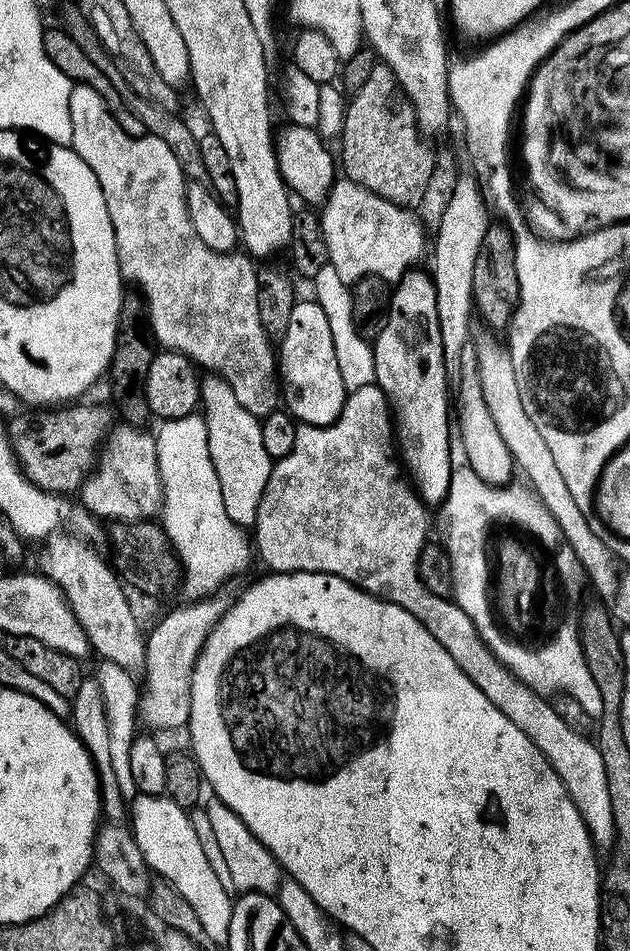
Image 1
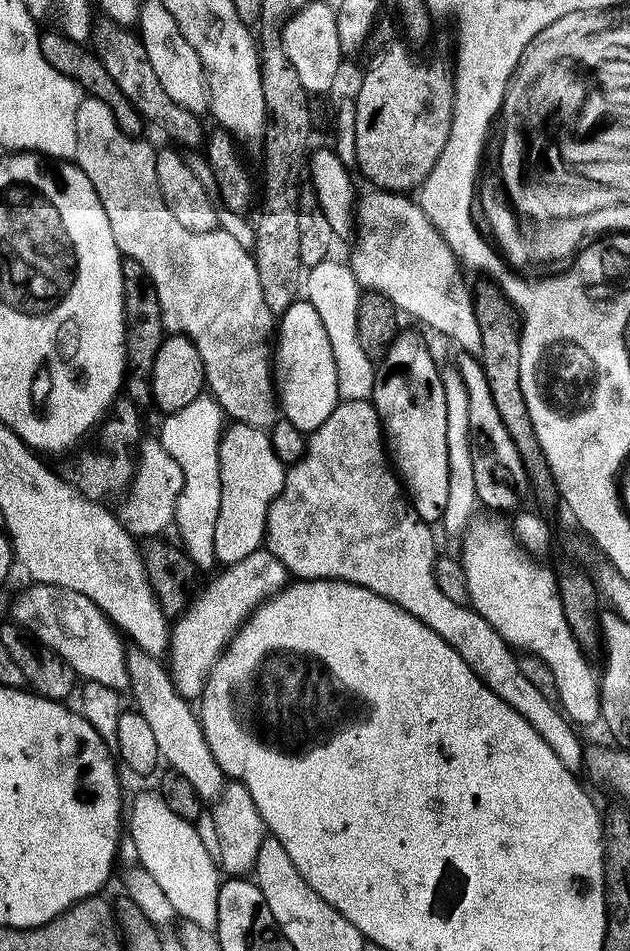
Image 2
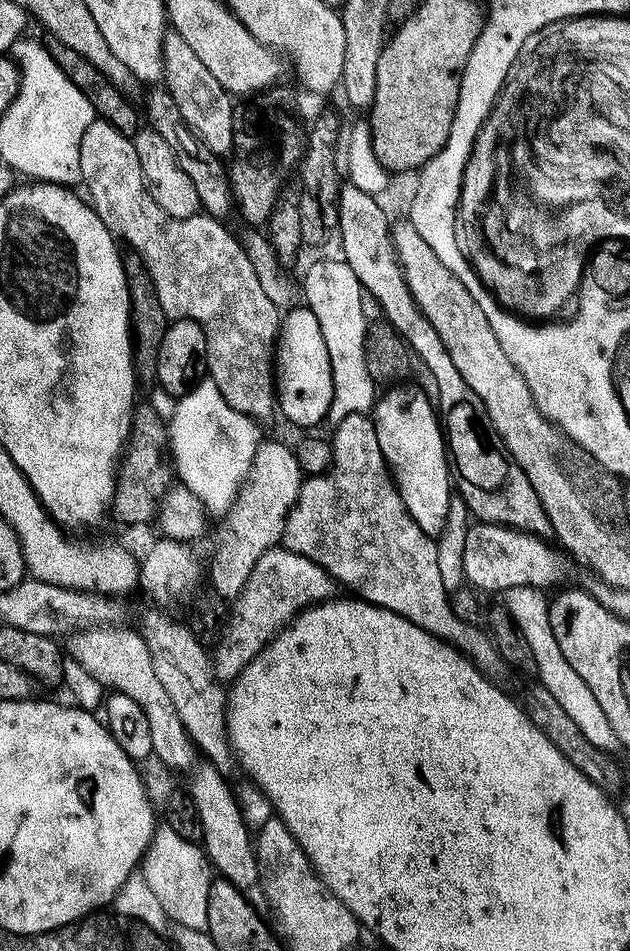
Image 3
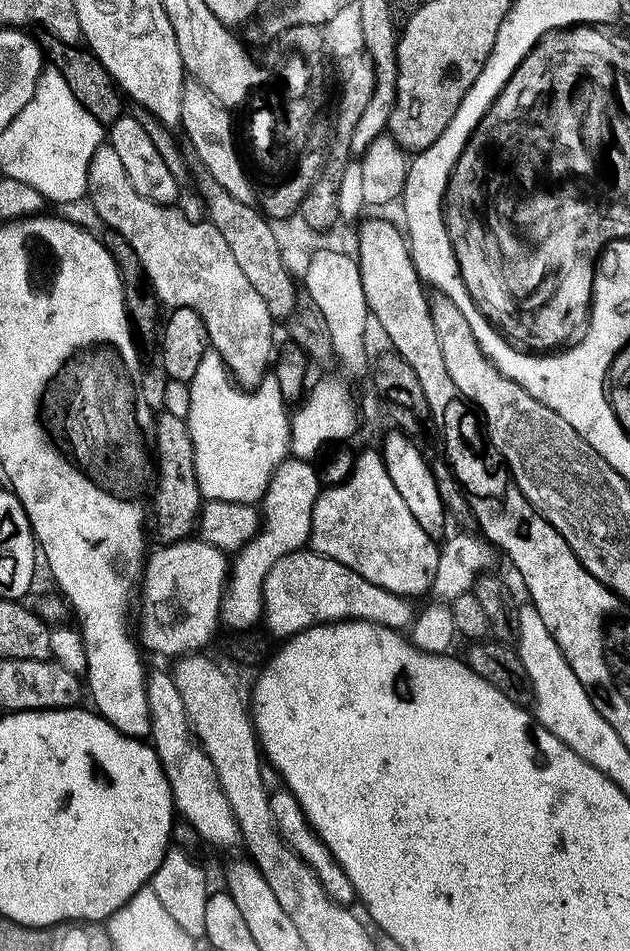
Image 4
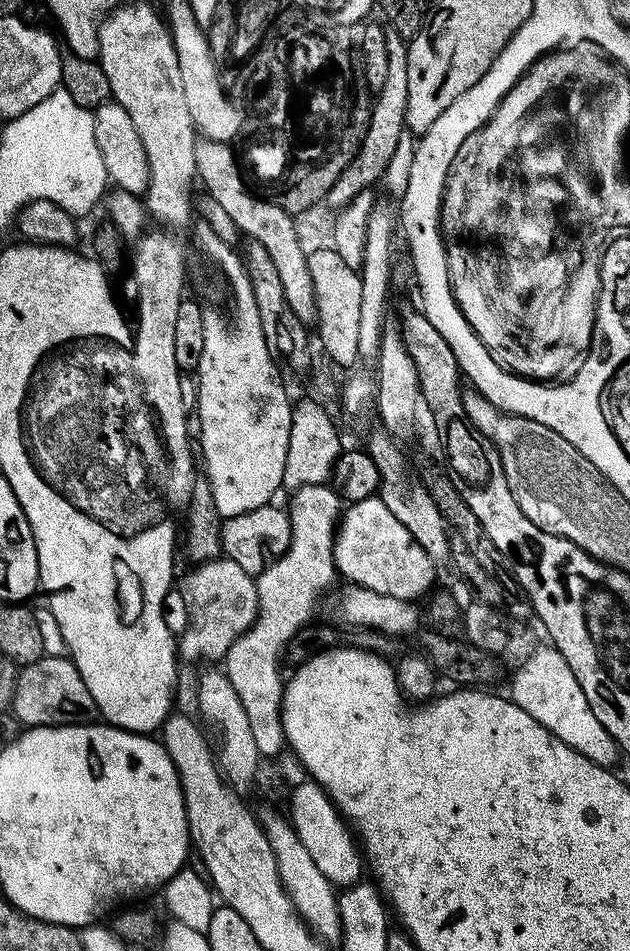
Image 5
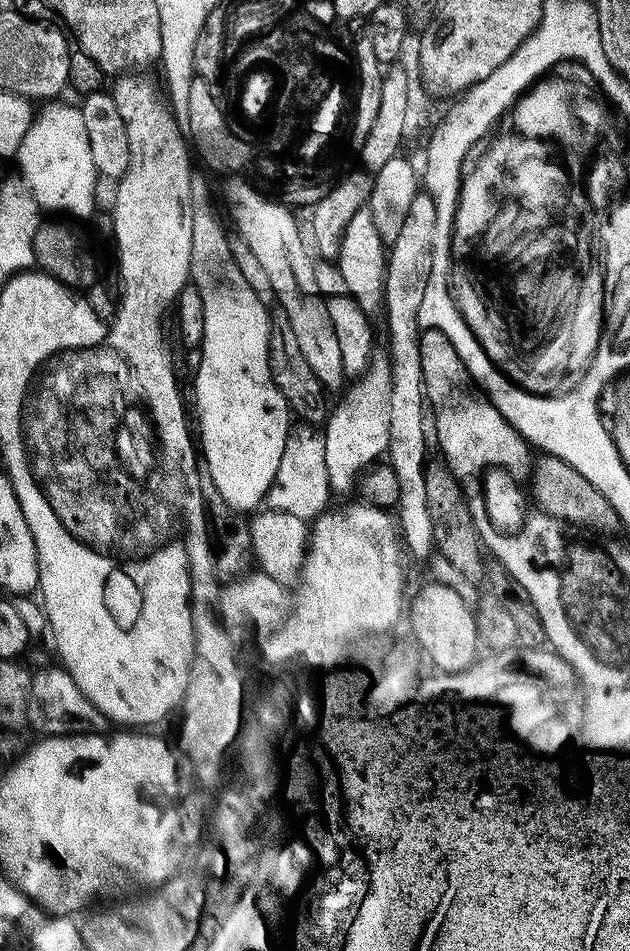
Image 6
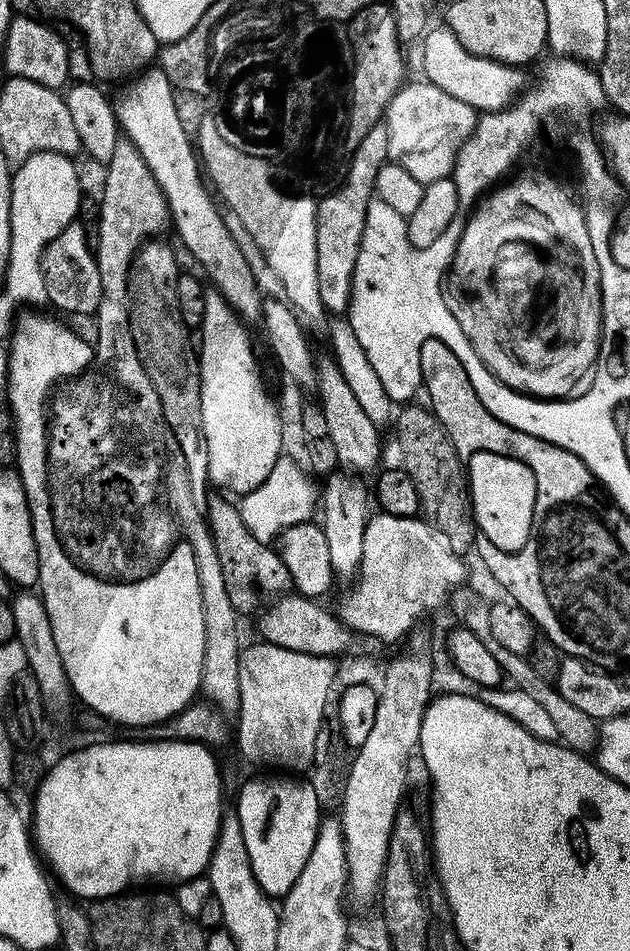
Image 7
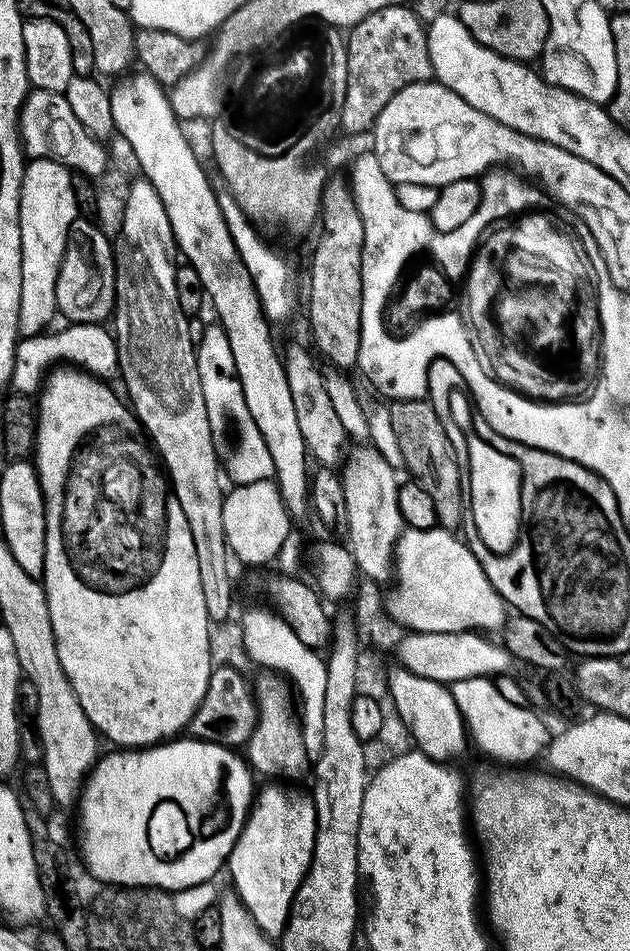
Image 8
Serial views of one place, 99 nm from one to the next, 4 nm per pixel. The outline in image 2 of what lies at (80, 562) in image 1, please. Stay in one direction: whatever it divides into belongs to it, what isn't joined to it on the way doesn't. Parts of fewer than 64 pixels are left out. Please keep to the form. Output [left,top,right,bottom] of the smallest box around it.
[127,650,226,802]

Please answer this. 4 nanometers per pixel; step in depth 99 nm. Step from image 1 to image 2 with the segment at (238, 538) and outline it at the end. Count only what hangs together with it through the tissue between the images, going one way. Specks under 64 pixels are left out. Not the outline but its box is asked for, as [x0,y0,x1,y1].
[158,394,226,570]

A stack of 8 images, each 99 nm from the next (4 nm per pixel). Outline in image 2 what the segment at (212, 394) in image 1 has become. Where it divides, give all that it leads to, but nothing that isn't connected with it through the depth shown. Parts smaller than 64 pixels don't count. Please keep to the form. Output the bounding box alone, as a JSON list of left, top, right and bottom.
[214,422,286,566]

